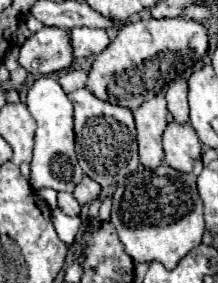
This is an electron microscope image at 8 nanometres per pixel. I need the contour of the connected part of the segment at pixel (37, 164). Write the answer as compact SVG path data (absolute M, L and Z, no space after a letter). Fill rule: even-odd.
M42 76L36 78L28 90L28 100L26 106L30 110L30 114L34 116L34 120L38 122L38 130L36 130L36 146L34 146L34 158L32 158L32 186L38 190L42 186L54 188L58 192L74 192L74 188L78 186L78 182L84 178L84 172L76 160L76 152L74 152L74 122L72 122L72 114L74 114L74 106L72 100L68 98L68 94L62 90L62 86L50 78L50 76Z

